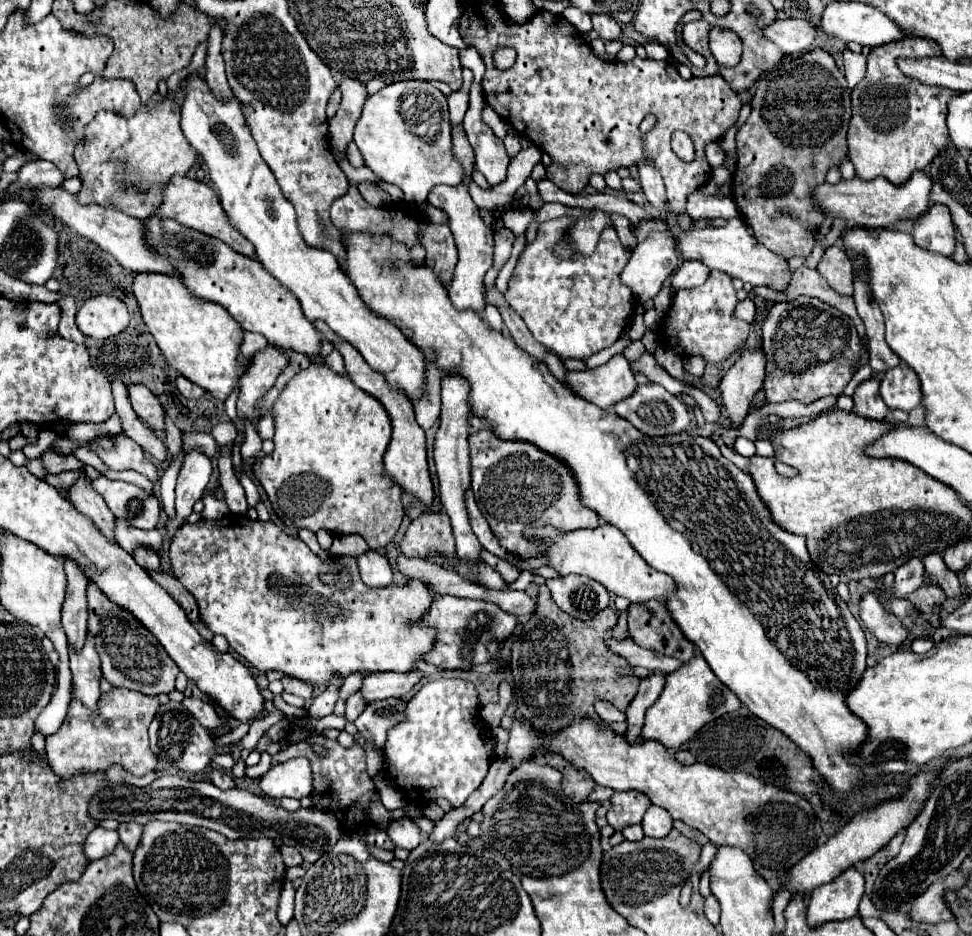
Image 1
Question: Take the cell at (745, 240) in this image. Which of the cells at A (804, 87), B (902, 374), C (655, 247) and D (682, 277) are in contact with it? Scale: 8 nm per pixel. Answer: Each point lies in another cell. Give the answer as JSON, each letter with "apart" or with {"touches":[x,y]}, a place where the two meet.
{"A":{"touches":[759,240]},"B":"apart","C":{"touches":[677,247]},"D":{"touches":[698,261]}}

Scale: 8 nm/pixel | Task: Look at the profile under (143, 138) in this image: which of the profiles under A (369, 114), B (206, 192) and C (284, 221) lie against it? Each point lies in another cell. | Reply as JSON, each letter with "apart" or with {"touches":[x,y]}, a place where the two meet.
{"A":"apart","B":{"touches":[162,191]},"C":{"touches":[180,120]}}

